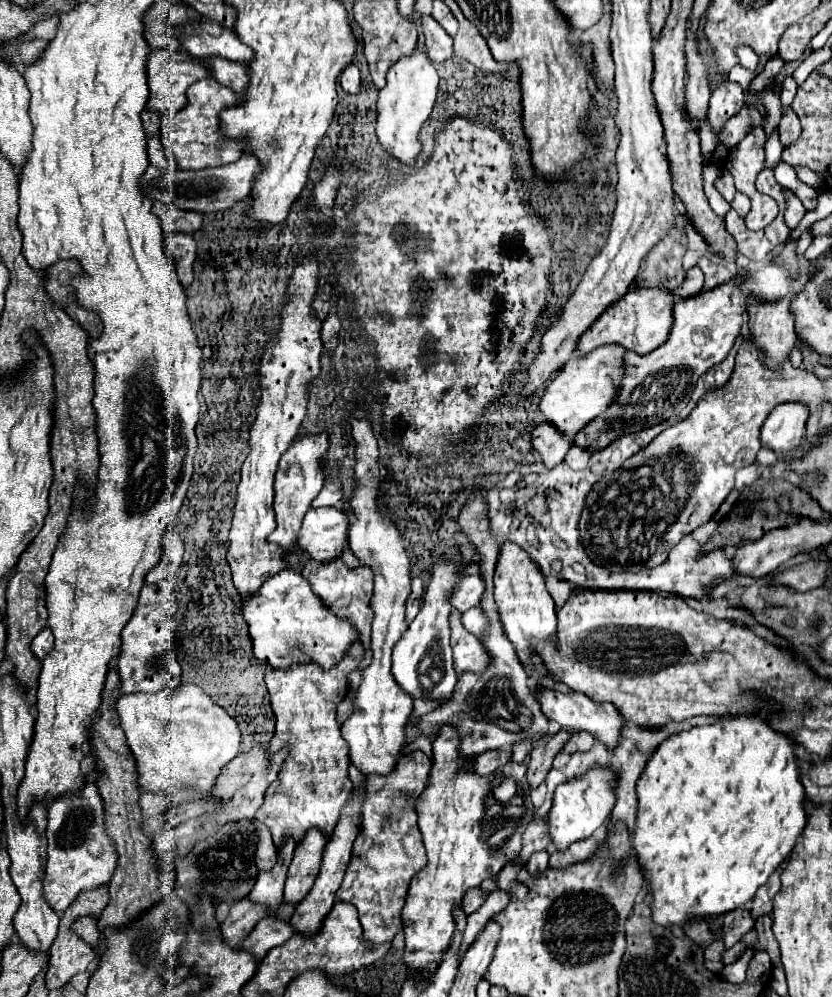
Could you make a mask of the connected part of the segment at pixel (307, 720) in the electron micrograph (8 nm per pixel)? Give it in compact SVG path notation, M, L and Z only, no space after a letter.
M354 643L350 653L330 671L318 669L316 665L298 665L294 669L268 669L266 671L266 687L270 693L272 711L276 715L276 731L270 741L270 753L278 751L280 747L288 745L290 755L286 757L278 777L274 783L270 783L270 789L264 793L264 803L258 809L258 815L262 817L262 823L272 831L274 845L280 847L284 841L302 843L304 835L310 829L318 829L326 839L332 837L334 825L340 821L342 807L352 799L352 781L348 777L348 765L346 761L346 743L340 735L340 723L336 721L336 707L344 701L348 693L348 675L358 669L360 661L364 659L364 647L360 643Z

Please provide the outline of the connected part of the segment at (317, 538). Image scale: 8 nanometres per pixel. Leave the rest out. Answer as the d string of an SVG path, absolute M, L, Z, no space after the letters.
M312 507L300 529L298 545L322 563L342 557L348 547L348 515L340 507Z

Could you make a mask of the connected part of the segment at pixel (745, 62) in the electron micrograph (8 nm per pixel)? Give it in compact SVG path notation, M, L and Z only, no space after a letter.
M738 47L738 57L740 57L740 65L742 67L746 67L746 69L750 69L750 71L754 71L756 69L756 65L758 65L758 57L756 57L756 53L750 49L750 47Z

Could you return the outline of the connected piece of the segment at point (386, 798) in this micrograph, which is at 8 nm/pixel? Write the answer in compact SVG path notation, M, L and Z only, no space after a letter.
M412 751L398 765L398 773L380 779L366 779L368 799L362 807L364 827L354 841L352 861L338 889L338 899L352 903L358 909L364 939L370 945L392 943L398 931L402 931L400 911L408 897L410 881L426 867L426 849L418 831L416 813L406 801L406 795L419 796L432 771L432 759L422 751Z

